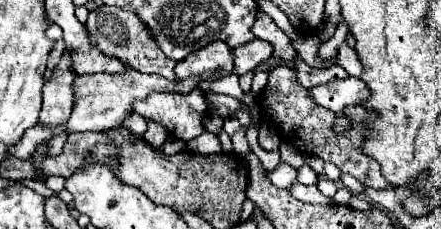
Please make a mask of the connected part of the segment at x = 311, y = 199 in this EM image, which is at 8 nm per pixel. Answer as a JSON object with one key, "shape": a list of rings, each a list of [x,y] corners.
{"shape":[[[296,181],[289,188],[289,191],[293,197],[304,203],[320,203],[320,205],[334,203],[330,197],[324,197],[316,185],[310,185],[310,187],[306,187],[306,185],[300,185],[300,183]]]}

